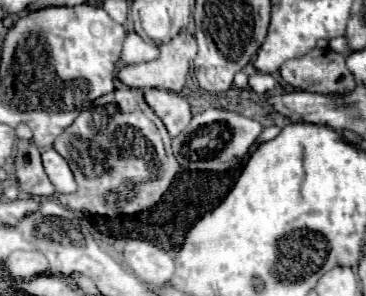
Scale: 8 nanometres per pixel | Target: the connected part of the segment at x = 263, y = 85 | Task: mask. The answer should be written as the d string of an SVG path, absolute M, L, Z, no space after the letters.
M262 73L250 75L250 77L248 77L248 83L250 83L250 87L252 87L256 93L266 93L266 91L270 91L270 89L276 85L276 81L274 81L272 75L262 75Z

